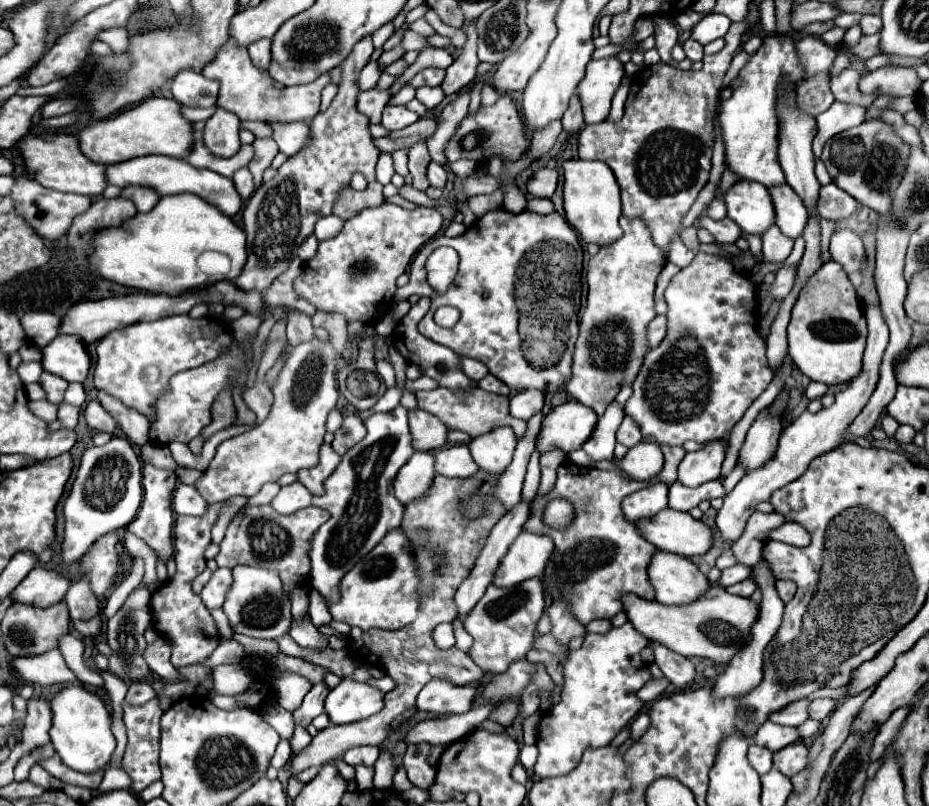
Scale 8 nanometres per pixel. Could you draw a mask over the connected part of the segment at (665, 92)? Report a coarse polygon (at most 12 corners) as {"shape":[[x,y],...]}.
{"shape":[[751,3],[703,69],[657,63],[619,121],[585,125],[623,215],[667,249],[709,181],[721,79]]}

